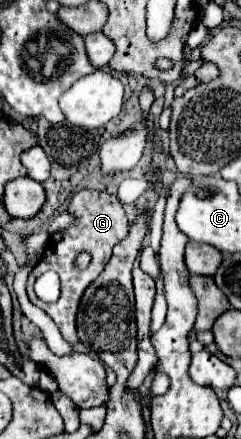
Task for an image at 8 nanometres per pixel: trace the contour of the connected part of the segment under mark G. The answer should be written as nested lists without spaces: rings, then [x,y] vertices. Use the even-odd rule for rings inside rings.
[[[80,190],[78,194],[74,194],[72,202],[70,202],[70,208],[74,214],[76,214],[76,224],[70,228],[70,230],[64,230],[64,232],[56,232],[50,236],[50,242],[46,244],[46,250],[44,250],[44,256],[42,256],[42,262],[32,268],[30,276],[28,276],[28,282],[26,282],[26,292],[28,292],[28,298],[32,304],[36,304],[38,308],[42,308],[54,322],[56,326],[60,328],[62,336],[70,342],[70,344],[78,344],[78,334],[76,334],[76,314],[78,314],[78,306],[80,306],[80,298],[84,294],[84,290],[98,278],[98,274],[104,270],[104,266],[108,264],[110,256],[112,256],[112,248],[122,242],[126,236],[128,236],[128,230],[130,230],[130,224],[128,224],[128,218],[126,218],[126,212],[120,204],[120,200],[114,196],[114,194],[108,194],[108,192],[96,192],[96,190]],[[80,252],[90,252],[92,254],[92,260],[90,264],[84,268],[84,270],[78,270],[74,260]],[[46,270],[54,270],[58,272],[60,280],[62,280],[62,296],[58,298],[58,302],[54,304],[48,304],[48,302],[42,302],[32,286],[34,286],[34,280],[44,274]]]

